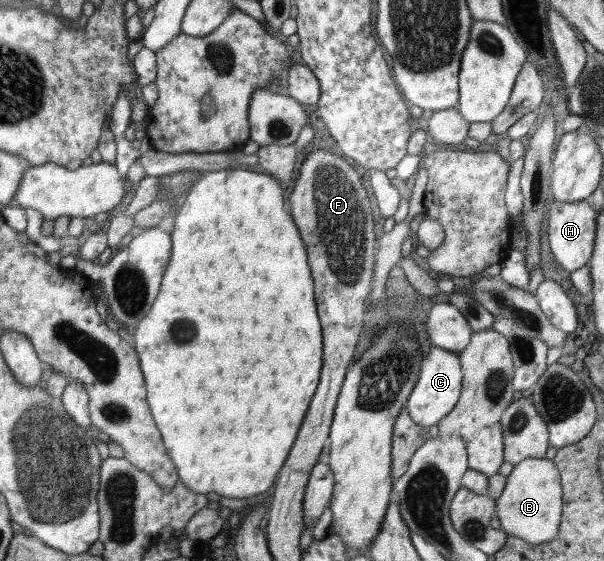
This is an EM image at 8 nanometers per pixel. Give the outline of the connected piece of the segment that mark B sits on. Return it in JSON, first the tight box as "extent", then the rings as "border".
{"extent":[495,458,563,545],"border":[[[524,458],[506,477],[502,494],[495,499],[495,526],[507,537],[520,538],[529,545],[550,542],[559,532],[563,511],[560,473],[546,458]]]}

